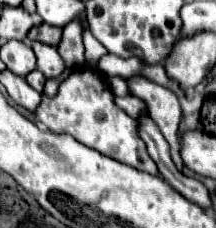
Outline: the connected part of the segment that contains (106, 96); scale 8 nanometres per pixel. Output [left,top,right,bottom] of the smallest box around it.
[37,68,159,176]

